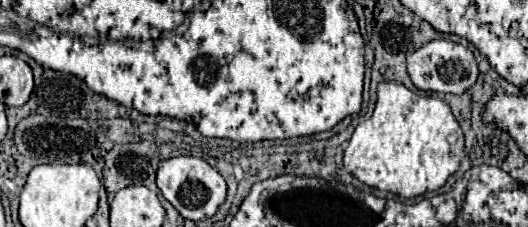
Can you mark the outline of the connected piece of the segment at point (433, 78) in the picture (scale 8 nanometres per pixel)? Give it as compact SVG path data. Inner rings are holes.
M432 40L418 48L410 58L408 58L408 74L414 82L416 88L428 90L428 92L444 92L444 94L464 94L468 88L474 86L480 70L478 62L472 54L462 44L454 44L450 40Z

